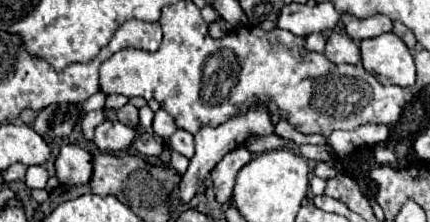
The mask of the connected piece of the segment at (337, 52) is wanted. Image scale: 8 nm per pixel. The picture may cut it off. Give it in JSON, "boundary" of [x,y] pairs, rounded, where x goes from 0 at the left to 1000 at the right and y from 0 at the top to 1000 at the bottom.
{"boundary":[[[777,131],[758,185],[758,230],[753,230],[758,266],[777,293],[795,293],[795,284],[814,284],[814,293],[833,293],[837,284],[837,221],[823,185],[814,185],[814,167],[795,158],[786,131]]]}

